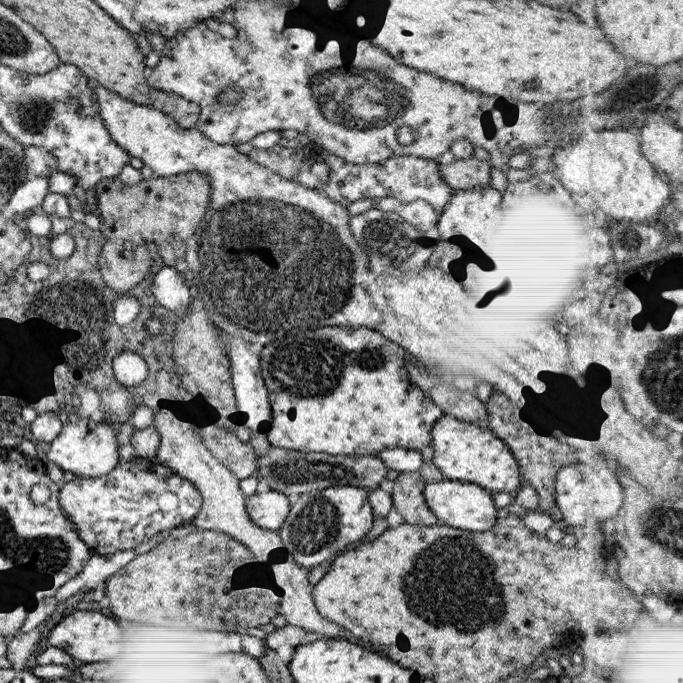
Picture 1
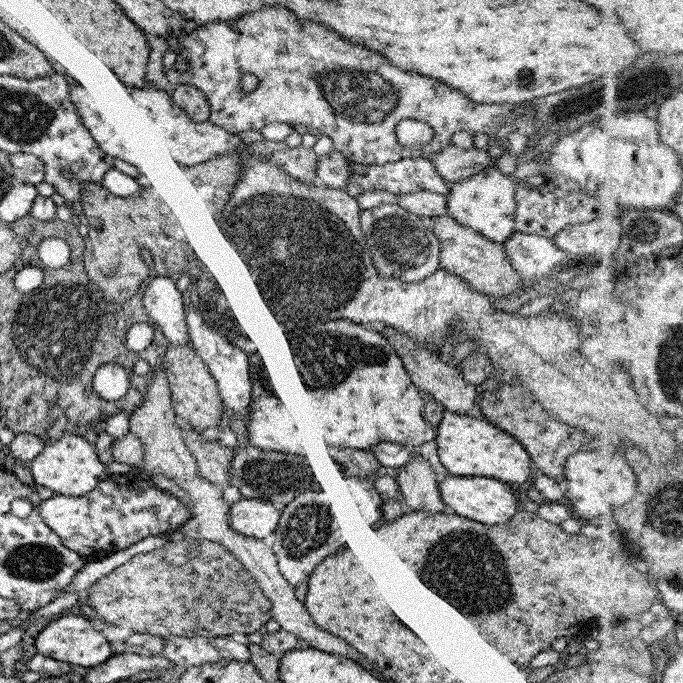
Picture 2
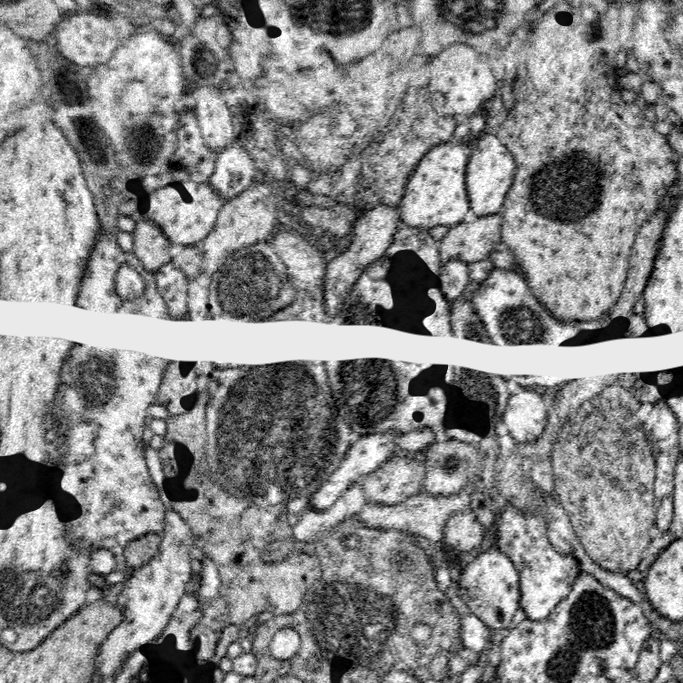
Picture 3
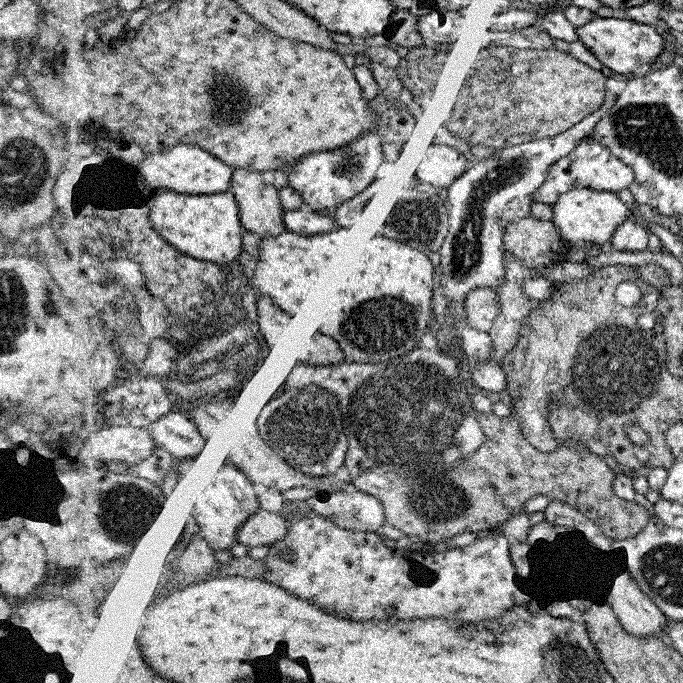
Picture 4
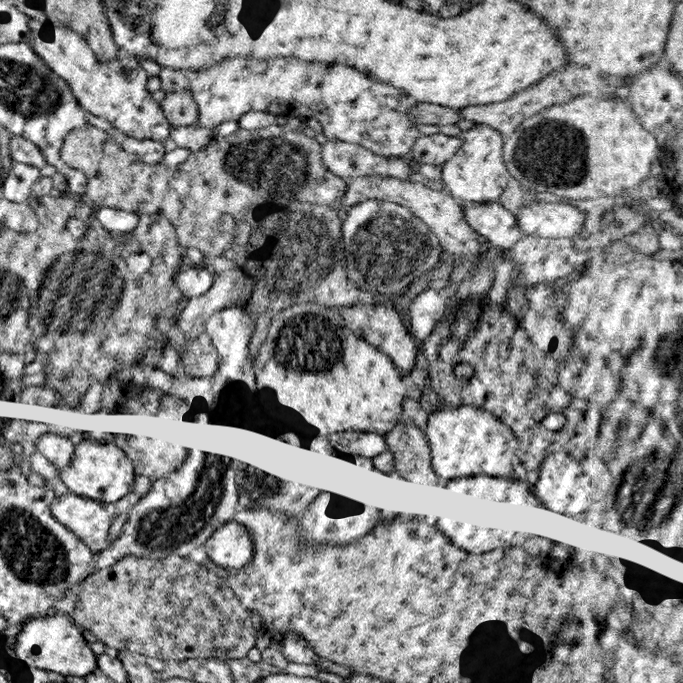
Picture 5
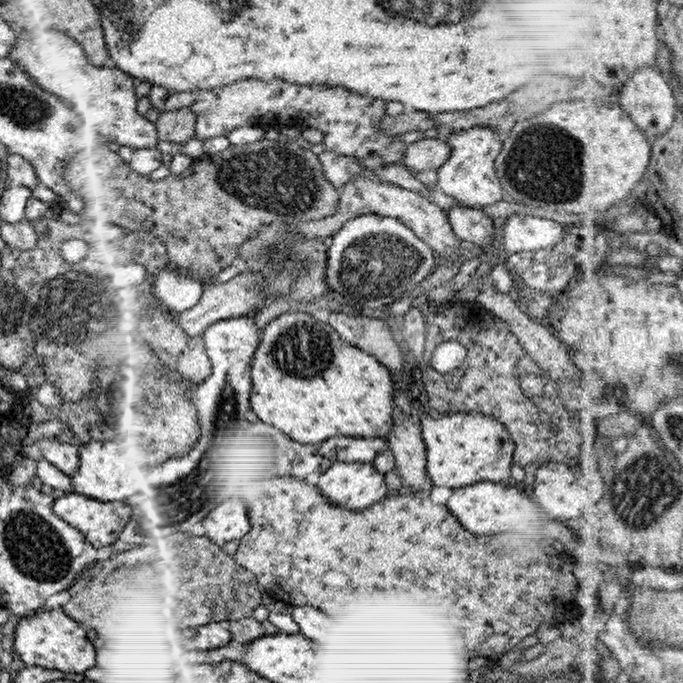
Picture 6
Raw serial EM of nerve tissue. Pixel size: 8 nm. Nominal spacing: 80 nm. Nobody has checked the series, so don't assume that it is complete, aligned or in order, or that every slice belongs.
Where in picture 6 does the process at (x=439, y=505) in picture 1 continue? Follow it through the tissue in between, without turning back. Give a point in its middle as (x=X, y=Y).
(x=482, y=508)

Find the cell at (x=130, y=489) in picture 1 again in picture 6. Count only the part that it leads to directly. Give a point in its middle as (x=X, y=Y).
(x=101, y=523)

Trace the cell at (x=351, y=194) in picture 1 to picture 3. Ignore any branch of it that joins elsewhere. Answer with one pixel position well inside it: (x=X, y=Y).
(x=173, y=283)

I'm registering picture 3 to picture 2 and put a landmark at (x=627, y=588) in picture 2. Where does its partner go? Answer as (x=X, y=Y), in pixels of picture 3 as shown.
(x=559, y=30)

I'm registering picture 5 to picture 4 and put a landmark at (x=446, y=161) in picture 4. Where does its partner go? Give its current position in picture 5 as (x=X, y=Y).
(x=232, y=548)

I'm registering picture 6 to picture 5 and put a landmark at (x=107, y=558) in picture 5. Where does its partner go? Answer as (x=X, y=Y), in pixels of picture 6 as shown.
(x=112, y=551)

